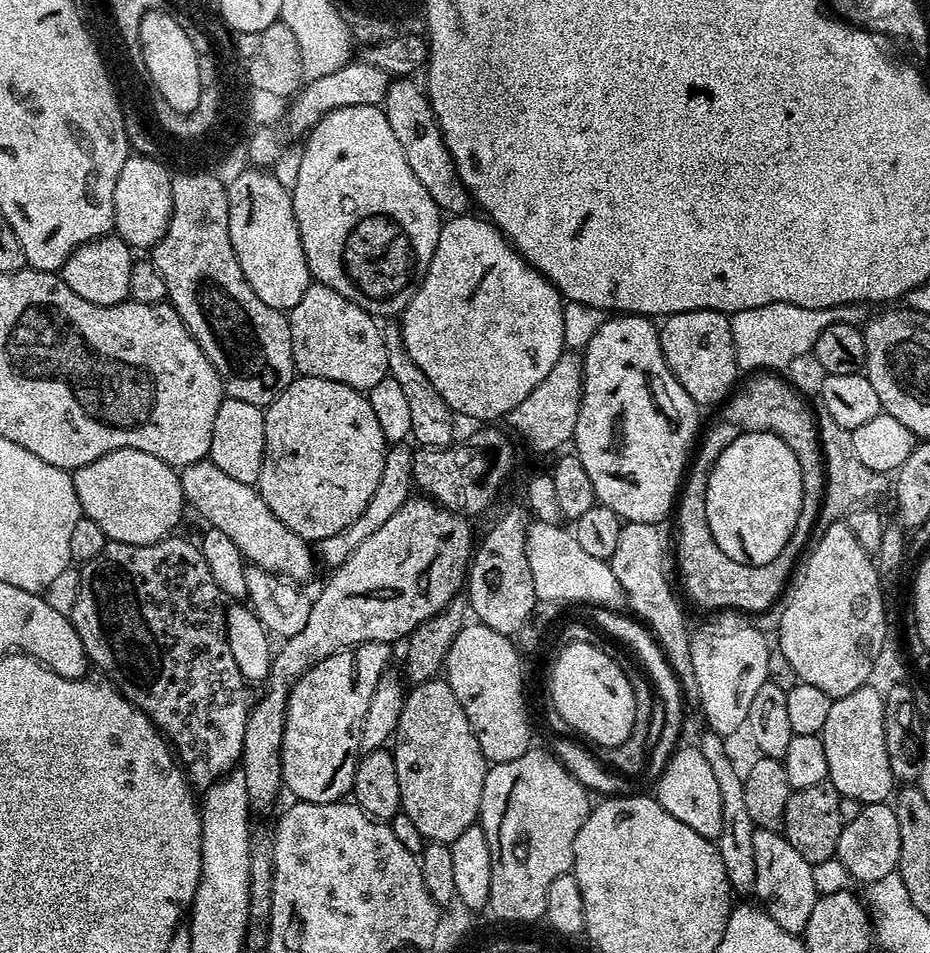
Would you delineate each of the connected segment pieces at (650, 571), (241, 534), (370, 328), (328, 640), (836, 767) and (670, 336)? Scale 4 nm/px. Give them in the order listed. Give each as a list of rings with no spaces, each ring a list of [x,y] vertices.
[[[625,523],[620,529],[620,538],[618,540],[618,550],[614,550],[610,561],[614,570],[614,578],[618,578],[618,582],[624,590],[624,599],[627,607],[630,609],[652,633],[656,639],[656,643],[660,645],[664,651],[665,657],[669,665],[676,672],[676,676],[683,689],[683,695],[692,702],[699,701],[698,694],[698,678],[694,678],[694,662],[692,661],[692,636],[688,632],[688,624],[684,621],[684,612],[680,609],[680,604],[676,601],[676,592],[672,589],[672,576],[668,573],[668,564],[670,568],[670,552],[664,549],[664,536],[660,533],[661,529],[654,524],[634,524]]]
[[[207,458],[182,469],[180,472],[180,485],[184,491],[185,501],[191,507],[193,504],[209,520],[207,523],[211,527],[222,530],[222,534],[228,535],[234,542],[234,546],[238,546],[238,550],[244,555],[245,561],[251,562],[255,567],[267,572],[275,572],[277,576],[287,578],[292,582],[301,582],[300,580],[311,578],[314,552],[313,549],[312,552],[308,549],[311,548],[309,541],[303,540],[298,534],[294,534],[294,530],[287,528],[276,517],[274,510],[270,510],[270,506],[266,506],[266,502],[253,485],[230,478],[223,470],[218,470],[218,466],[214,466],[212,461]]]
[[[309,283],[306,294],[298,298],[287,318],[299,375],[326,378],[361,390],[378,386],[378,382],[389,375],[381,325],[372,313],[342,298],[338,290],[330,290],[325,284]]]
[[[409,498],[358,550],[335,565],[332,577],[312,600],[310,619],[298,634],[287,637],[272,658],[264,697],[248,709],[246,734],[239,763],[246,778],[251,807],[264,808],[282,792],[282,734],[286,726],[288,695],[296,677],[322,658],[355,648],[358,644],[403,641],[432,616],[461,595],[474,555],[472,528],[459,512],[444,508],[431,498]]]
[[[865,686],[854,690],[854,694],[835,697],[822,733],[828,780],[841,796],[858,798],[863,805],[883,804],[894,792],[890,760],[886,754],[884,696],[872,687]]]
[[[712,308],[679,312],[663,317],[658,331],[666,366],[697,406],[716,403],[719,405],[728,400],[738,384],[738,365],[732,337],[732,322],[725,313],[716,312]]]

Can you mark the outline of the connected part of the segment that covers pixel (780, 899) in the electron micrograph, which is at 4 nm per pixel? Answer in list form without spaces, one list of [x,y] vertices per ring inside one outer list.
[[[757,828],[754,834],[754,862],[756,863],[755,899],[760,900],[765,912],[782,930],[803,933],[810,910],[814,910],[814,902],[818,895],[814,886],[814,865],[806,862],[794,846],[779,831],[771,828]]]

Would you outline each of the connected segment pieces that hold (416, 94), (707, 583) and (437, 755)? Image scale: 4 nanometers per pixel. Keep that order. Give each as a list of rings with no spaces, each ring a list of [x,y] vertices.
[[[396,78],[389,83],[388,92],[382,105],[386,114],[386,122],[390,122],[390,130],[394,130],[394,138],[402,145],[402,154],[406,154],[406,162],[410,162],[410,170],[414,170],[414,178],[426,186],[430,198],[440,207],[444,214],[464,214],[469,211],[470,193],[460,180],[456,163],[448,152],[448,146],[440,134],[440,124],[432,109],[432,101],[423,91],[416,89],[415,79]]]
[[[718,422],[709,430],[708,440],[699,441],[691,457],[690,467],[687,469],[674,505],[674,521],[676,520],[674,564],[675,567],[676,564],[680,567],[684,588],[692,595],[694,603],[701,604],[704,608],[737,608],[738,611],[744,612],[743,614],[755,614],[771,608],[785,595],[786,585],[813,539],[812,530],[817,527],[818,522],[813,520],[812,512],[820,512],[821,500],[816,497],[816,492],[804,492],[804,505],[794,526],[794,534],[790,542],[786,542],[782,554],[774,558],[774,562],[766,562],[762,566],[739,564],[734,562],[734,558],[730,558],[730,554],[722,554],[722,546],[714,542],[714,534],[710,534],[710,522],[706,518],[706,486],[712,473],[714,450],[725,448],[727,444],[734,442],[735,437],[732,424]]]
[[[430,679],[405,695],[395,744],[402,812],[410,816],[425,841],[451,845],[462,830],[477,823],[482,786],[490,765],[447,679]]]

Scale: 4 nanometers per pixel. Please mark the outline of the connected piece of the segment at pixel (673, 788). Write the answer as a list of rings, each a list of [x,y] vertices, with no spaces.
[[[699,746],[677,747],[666,762],[665,768],[655,777],[654,782],[656,782],[654,799],[666,811],[674,814],[674,818],[678,818],[678,822],[690,826],[690,830],[694,830],[694,834],[702,834],[702,838],[707,840],[715,841],[720,837],[722,834],[722,798],[718,794],[718,781],[714,779],[714,770],[710,770],[710,762],[706,762],[706,758],[702,758],[702,750]]]

